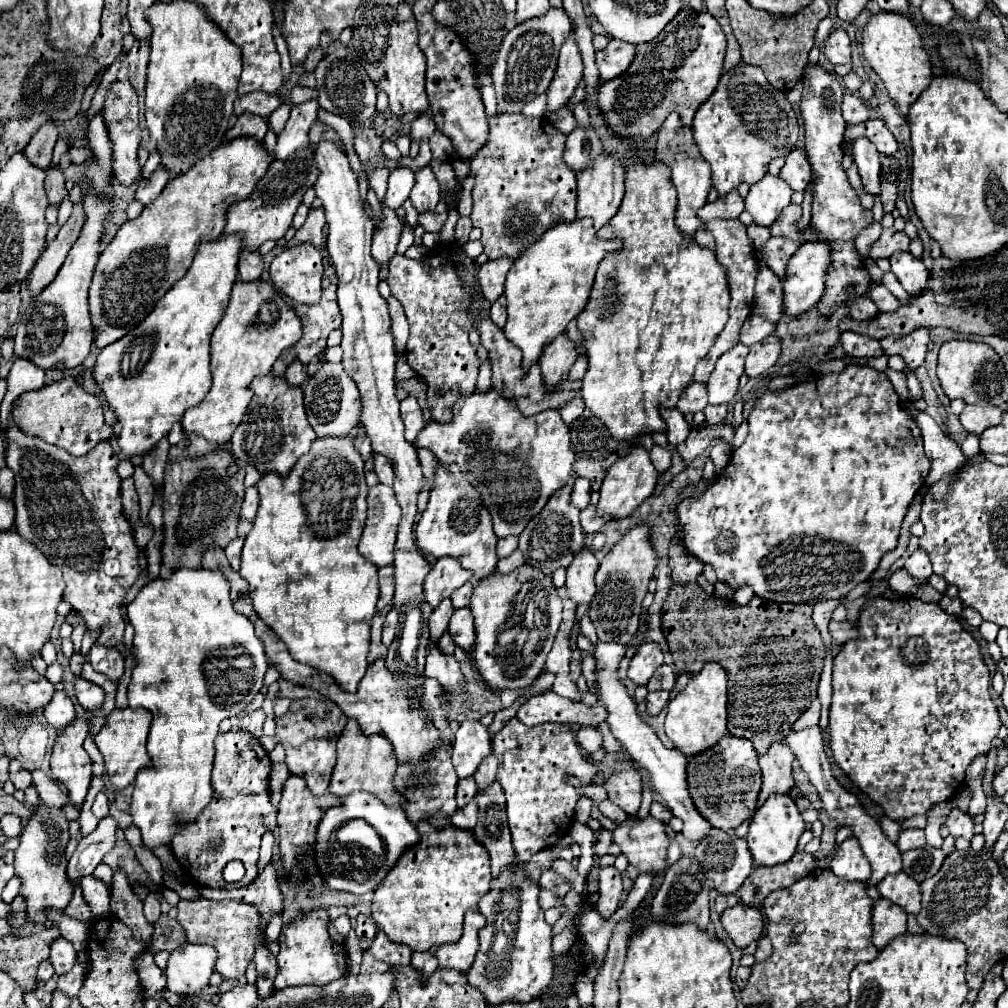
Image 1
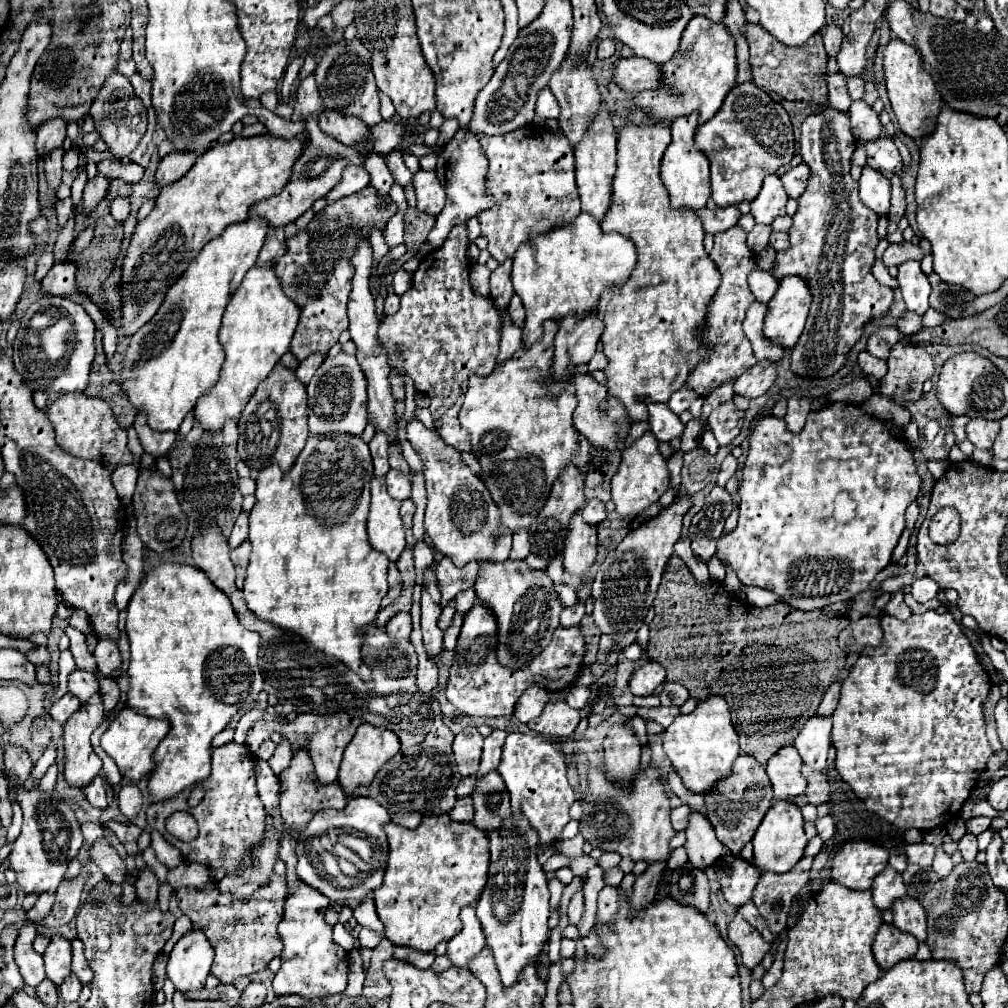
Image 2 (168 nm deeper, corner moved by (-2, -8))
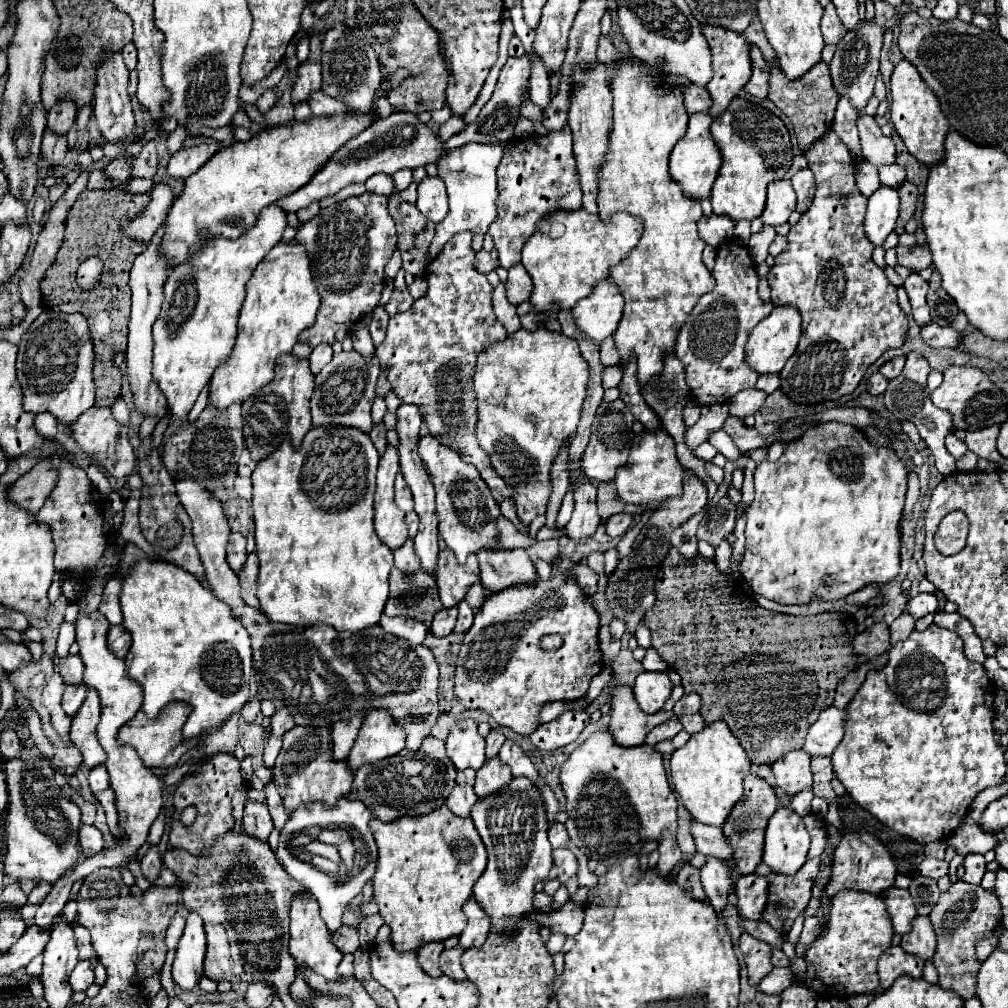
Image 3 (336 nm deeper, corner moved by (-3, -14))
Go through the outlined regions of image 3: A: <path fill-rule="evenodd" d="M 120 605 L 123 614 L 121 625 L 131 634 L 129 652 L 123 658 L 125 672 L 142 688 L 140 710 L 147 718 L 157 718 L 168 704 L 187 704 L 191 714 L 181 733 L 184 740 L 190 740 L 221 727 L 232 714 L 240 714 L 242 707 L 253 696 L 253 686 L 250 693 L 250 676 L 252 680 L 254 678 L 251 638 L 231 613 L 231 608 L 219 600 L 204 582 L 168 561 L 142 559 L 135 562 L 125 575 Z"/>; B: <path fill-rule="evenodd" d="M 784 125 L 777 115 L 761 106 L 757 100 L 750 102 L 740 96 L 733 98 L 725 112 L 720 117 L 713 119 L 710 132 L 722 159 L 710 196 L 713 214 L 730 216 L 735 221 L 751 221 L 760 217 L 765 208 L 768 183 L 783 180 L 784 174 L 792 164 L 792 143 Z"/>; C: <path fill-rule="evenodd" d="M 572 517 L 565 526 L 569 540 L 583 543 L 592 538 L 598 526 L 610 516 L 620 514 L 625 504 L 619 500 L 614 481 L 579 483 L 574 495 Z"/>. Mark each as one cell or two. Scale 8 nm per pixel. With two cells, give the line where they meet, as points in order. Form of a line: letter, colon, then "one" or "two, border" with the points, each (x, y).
A: one
B: one
C: two, border (595, 482), (595, 506), (602, 521)

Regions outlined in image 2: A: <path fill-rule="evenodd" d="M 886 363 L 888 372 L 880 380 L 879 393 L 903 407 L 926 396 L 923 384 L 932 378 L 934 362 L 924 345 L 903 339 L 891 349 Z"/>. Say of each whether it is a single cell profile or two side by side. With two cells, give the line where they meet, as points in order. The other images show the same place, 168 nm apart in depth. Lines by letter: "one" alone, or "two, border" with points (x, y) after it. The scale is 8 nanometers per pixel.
A: one

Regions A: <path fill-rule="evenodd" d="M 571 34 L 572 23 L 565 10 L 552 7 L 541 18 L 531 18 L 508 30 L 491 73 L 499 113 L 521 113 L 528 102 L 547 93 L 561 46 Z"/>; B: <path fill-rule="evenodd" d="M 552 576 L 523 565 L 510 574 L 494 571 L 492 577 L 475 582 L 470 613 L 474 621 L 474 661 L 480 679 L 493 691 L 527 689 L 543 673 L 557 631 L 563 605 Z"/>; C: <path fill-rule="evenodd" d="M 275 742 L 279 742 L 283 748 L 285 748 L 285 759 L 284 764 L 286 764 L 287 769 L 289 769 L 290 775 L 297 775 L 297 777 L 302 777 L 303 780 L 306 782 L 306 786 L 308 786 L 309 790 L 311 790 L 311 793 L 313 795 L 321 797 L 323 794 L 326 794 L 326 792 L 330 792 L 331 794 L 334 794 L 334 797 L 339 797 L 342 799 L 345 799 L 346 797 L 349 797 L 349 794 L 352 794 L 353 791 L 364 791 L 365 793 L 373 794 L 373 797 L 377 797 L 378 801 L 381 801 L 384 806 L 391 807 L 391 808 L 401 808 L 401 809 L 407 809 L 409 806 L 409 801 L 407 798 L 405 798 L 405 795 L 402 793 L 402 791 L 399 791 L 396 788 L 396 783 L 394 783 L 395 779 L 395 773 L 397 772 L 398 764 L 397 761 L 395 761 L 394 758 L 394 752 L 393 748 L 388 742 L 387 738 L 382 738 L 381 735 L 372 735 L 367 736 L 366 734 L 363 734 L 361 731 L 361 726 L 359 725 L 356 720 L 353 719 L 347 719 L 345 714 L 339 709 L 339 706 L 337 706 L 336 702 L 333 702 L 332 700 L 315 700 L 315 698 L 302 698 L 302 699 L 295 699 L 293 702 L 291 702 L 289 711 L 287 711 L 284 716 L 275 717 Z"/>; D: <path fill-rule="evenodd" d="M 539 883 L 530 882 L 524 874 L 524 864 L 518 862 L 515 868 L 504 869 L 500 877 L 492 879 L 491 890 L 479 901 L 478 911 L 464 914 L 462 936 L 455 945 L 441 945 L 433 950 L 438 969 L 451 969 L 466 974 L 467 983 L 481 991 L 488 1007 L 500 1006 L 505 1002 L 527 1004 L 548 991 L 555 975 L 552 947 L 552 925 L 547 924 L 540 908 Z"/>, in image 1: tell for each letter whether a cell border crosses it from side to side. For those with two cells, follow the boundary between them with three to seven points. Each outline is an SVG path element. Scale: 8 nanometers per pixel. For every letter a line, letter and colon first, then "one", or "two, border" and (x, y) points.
A: one
B: one
C: two, border (348, 719), (335, 743), (335, 762), (331, 770), (328, 790)
D: two, border (477, 911), (485, 917), (486, 923), (477, 933), (478, 947), (466, 973)

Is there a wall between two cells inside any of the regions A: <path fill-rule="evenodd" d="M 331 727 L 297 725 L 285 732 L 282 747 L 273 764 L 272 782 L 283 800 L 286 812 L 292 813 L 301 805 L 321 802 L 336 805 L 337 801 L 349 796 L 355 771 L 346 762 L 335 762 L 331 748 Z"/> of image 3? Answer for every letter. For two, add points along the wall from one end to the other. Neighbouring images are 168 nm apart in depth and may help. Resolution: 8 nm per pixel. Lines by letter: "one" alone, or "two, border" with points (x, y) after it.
A: one

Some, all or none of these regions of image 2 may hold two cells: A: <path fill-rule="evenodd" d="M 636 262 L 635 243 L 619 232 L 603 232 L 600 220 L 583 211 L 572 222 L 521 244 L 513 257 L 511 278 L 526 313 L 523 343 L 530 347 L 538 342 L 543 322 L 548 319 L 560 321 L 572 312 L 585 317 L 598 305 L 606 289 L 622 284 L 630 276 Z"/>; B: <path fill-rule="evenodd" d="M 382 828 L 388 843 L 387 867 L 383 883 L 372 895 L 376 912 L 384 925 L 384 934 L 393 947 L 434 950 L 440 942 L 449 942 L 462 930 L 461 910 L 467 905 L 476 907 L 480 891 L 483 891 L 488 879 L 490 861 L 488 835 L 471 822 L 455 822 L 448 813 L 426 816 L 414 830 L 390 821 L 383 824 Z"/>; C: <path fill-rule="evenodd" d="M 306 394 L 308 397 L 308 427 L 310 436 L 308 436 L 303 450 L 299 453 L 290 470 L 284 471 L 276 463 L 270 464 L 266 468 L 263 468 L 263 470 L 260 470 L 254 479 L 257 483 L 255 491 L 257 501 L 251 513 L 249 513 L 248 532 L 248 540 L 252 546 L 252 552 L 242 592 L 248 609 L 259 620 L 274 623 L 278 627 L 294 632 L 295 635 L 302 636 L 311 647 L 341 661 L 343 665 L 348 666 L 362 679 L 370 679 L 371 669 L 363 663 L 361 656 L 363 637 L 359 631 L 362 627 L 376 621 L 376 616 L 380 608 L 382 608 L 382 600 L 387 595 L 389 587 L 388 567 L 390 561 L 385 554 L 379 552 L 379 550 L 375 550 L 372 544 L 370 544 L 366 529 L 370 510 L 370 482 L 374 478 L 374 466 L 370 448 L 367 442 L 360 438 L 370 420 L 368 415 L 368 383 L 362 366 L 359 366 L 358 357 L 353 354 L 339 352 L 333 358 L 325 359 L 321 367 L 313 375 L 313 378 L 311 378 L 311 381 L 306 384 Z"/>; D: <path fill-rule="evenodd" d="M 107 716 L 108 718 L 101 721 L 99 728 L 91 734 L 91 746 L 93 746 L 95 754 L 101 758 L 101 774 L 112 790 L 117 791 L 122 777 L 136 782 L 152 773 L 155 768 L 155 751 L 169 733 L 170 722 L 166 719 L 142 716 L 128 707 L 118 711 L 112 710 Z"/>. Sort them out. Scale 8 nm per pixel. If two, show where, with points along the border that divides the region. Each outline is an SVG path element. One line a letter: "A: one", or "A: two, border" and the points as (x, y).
A: one
B: one
C: two, border (310, 434), (347, 431), (359, 436)
D: two, border (123, 709), (108, 724), (100, 734), (99, 739), (100, 747), (114, 762), (122, 776)

